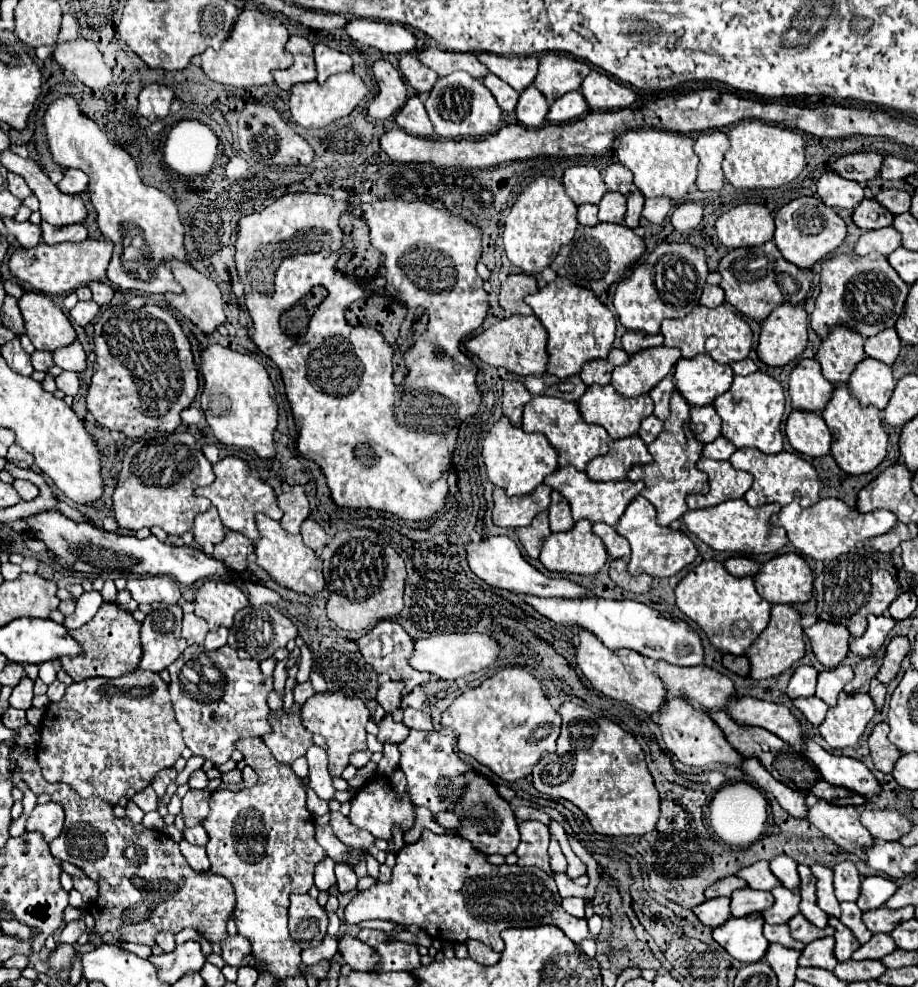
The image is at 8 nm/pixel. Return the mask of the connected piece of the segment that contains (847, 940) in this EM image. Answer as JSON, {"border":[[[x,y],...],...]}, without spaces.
{"border":[[[829,917],[829,925],[835,927],[835,957],[837,961],[849,961],[853,951],[859,949],[859,941],[855,939],[855,935],[837,919],[837,917]]]}

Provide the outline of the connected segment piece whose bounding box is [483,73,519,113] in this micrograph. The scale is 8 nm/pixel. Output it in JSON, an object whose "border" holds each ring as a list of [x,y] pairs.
{"border":[[[489,73],[489,75],[483,79],[483,85],[487,85],[487,89],[493,93],[493,97],[497,99],[497,103],[499,103],[499,107],[501,107],[503,111],[511,113],[511,111],[515,109],[517,99],[519,99],[519,93],[517,93],[515,89],[507,87],[507,83],[503,83],[503,79],[497,79],[495,75]]]}

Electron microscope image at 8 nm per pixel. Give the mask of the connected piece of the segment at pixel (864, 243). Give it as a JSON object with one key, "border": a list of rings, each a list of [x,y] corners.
{"border":[[[883,227],[883,229],[875,229],[875,231],[865,231],[855,245],[855,253],[867,255],[871,251],[877,251],[881,255],[889,255],[899,245],[901,245],[899,231],[895,227]]]}

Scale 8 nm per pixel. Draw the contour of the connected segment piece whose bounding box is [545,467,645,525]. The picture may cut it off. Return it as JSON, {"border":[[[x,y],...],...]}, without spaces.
{"border":[[[559,467],[555,473],[551,473],[545,483],[553,489],[559,489],[559,493],[563,497],[567,497],[569,505],[571,505],[571,511],[573,511],[573,519],[579,521],[579,519],[589,519],[591,523],[597,523],[597,521],[603,521],[607,525],[615,525],[623,511],[627,509],[627,505],[645,489],[645,483],[643,481],[607,481],[607,483],[599,483],[599,481],[591,481],[587,477],[587,473],[583,471],[575,471],[575,467]]]}

